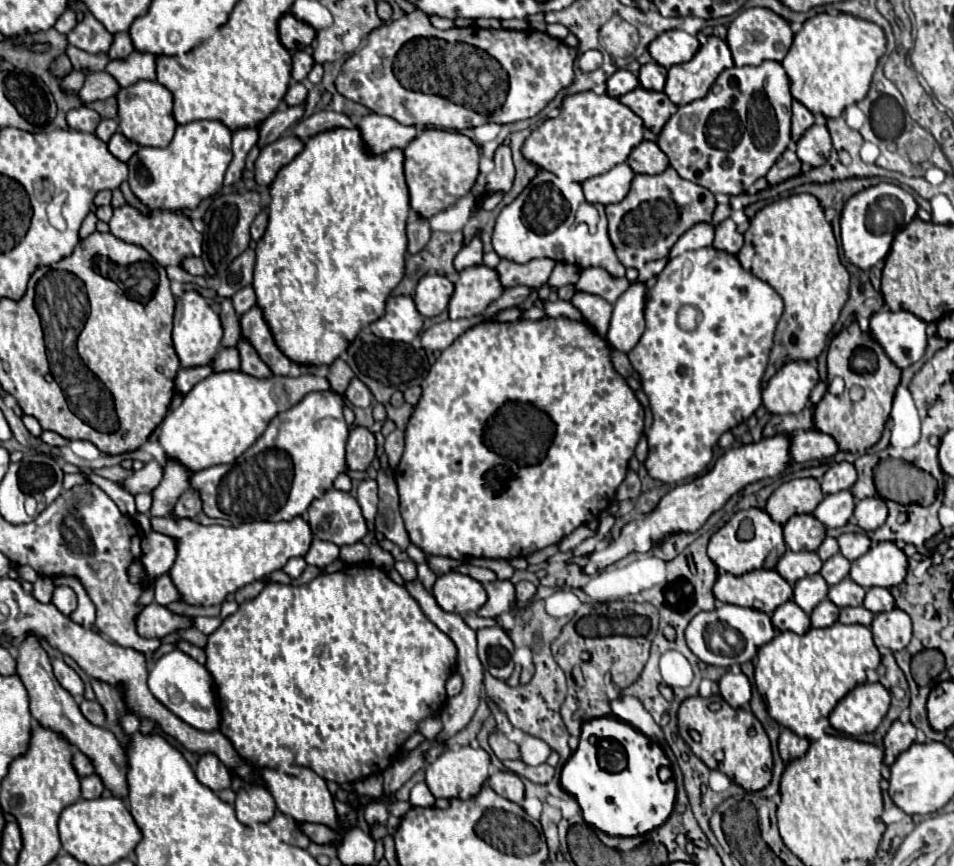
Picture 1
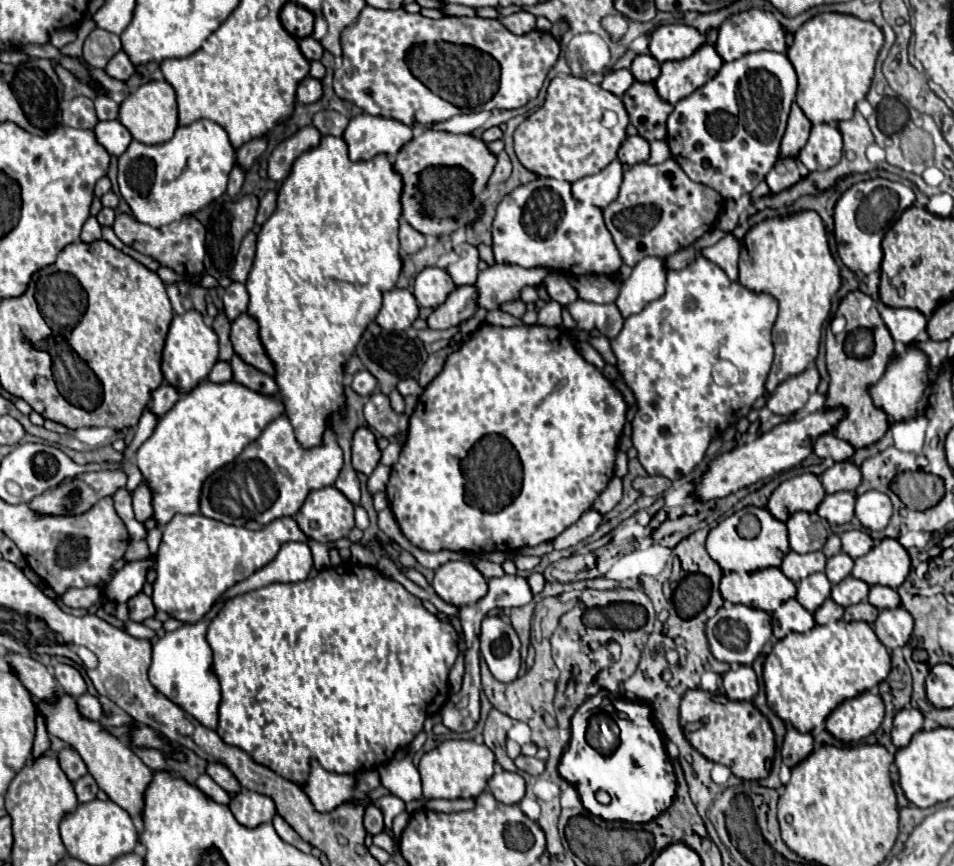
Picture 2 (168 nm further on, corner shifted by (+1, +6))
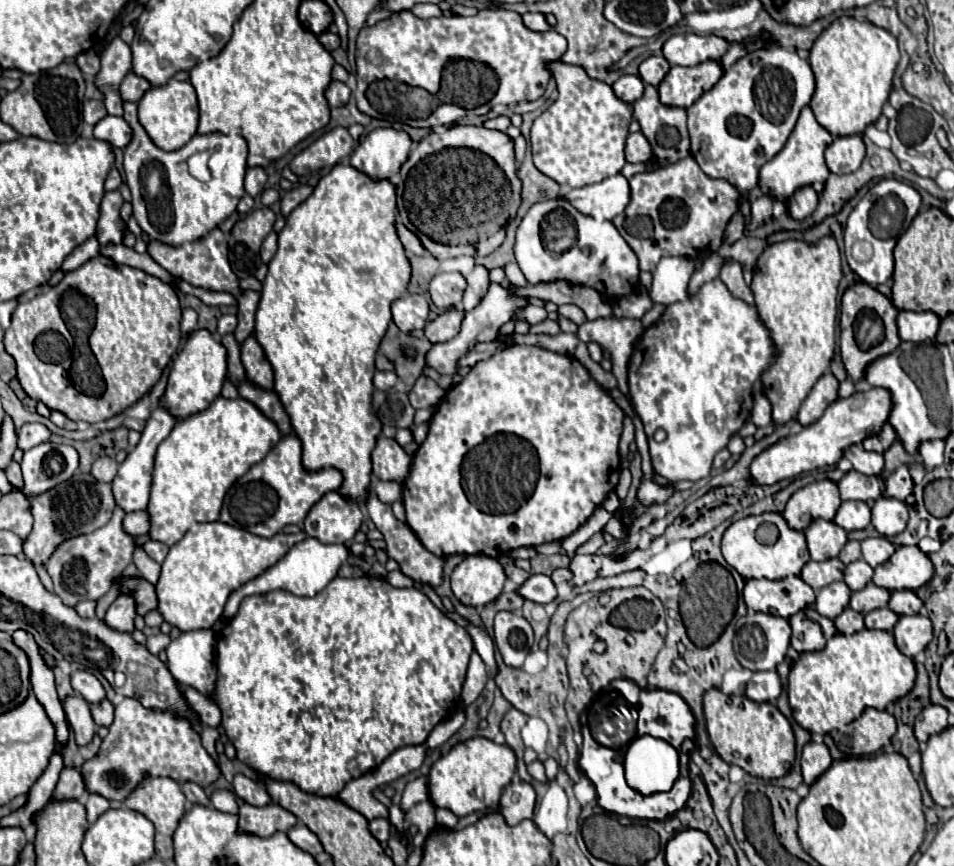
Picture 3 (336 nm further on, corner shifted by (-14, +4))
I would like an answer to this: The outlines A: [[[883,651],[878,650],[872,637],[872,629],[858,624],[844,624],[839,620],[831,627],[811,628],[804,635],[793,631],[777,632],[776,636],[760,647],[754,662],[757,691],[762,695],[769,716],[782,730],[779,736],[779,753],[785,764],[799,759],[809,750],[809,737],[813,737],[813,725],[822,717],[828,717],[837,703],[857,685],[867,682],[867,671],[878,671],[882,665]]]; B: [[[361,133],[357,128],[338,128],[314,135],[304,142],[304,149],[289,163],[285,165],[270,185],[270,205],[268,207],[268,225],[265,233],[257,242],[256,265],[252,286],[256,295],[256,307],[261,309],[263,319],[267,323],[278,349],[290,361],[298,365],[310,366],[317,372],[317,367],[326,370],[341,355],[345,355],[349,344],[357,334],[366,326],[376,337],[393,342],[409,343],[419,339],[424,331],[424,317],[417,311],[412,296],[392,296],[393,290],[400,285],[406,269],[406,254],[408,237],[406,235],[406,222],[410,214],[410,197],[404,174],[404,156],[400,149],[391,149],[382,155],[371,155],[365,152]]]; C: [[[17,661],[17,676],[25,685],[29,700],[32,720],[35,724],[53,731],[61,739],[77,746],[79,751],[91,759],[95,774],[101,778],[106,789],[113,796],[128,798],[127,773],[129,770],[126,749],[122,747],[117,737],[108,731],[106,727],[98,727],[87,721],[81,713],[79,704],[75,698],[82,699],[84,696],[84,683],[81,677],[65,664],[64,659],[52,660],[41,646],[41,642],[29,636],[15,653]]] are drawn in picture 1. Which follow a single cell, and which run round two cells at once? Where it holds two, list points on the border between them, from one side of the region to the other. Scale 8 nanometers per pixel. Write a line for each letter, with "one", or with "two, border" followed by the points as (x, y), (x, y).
A: two, border (782, 728), (788, 728), (808, 739)
B: two, border (391, 295), (386, 299), (383, 314), (369, 325)
C: two, border (52, 660), (51, 667), (54, 677), (73, 697)

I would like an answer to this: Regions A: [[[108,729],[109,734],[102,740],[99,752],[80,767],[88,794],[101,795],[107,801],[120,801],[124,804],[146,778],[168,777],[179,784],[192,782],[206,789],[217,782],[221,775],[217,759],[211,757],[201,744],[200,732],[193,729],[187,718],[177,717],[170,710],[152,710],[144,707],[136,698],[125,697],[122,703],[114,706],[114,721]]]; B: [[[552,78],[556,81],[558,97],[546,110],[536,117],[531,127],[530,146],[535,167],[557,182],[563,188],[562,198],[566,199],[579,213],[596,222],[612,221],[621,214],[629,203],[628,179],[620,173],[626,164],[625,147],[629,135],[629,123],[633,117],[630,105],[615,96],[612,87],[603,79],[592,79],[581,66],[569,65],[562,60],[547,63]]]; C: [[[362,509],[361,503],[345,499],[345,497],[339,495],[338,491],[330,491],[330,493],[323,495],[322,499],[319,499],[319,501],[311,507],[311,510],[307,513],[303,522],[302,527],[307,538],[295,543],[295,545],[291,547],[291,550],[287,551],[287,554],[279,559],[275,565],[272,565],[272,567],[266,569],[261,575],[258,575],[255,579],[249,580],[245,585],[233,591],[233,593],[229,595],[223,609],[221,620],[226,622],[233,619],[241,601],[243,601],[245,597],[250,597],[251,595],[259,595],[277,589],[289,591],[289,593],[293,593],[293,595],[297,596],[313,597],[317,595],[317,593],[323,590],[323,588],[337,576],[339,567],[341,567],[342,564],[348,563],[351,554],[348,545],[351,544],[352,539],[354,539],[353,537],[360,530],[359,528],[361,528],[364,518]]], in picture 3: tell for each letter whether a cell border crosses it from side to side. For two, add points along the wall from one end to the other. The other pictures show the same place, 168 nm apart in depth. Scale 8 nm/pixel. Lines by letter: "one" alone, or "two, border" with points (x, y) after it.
A: one
B: two, border (619, 173), (603, 178), (598, 182), (563, 189)
C: two, border (307, 537), (310, 535), (320, 542), (345, 543), (347, 545)

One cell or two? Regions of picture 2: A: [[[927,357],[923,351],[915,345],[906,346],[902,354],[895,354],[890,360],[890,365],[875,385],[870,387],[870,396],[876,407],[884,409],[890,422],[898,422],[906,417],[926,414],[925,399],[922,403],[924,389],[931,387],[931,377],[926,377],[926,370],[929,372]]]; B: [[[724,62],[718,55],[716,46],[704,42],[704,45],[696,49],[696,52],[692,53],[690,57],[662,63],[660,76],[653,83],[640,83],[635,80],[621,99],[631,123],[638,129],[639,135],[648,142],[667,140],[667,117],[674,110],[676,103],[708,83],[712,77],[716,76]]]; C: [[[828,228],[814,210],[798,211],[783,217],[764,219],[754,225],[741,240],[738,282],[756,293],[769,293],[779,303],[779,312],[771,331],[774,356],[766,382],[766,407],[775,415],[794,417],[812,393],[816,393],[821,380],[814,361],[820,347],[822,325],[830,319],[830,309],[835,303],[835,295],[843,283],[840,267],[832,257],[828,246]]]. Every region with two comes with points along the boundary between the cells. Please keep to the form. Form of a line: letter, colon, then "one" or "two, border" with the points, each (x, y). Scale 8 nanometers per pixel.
A: one
B: two, border (653, 83), (655, 90), (673, 106)
C: two, border (813, 363), (810, 363), (800, 372), (785, 377), (767, 394)

